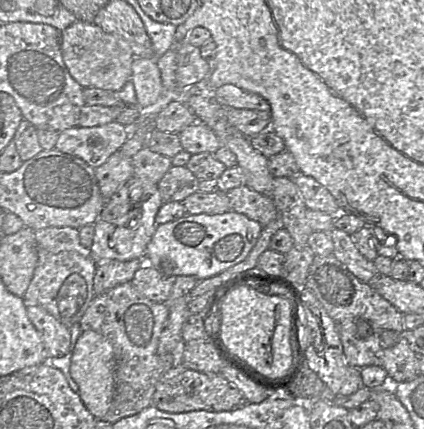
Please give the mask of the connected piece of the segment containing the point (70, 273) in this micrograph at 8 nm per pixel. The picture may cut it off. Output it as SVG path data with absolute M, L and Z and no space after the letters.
M47 227L34 231L38 261L31 282L22 296L27 307L40 306L57 321L67 327L79 322L94 299L93 279L97 263L92 259L90 248L80 243L79 231L72 227Z

